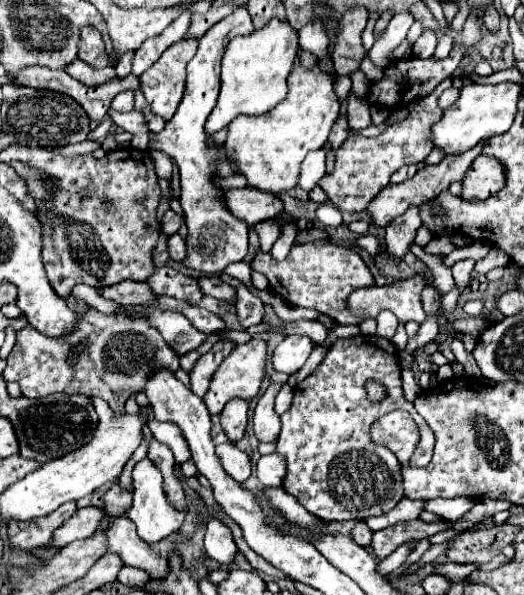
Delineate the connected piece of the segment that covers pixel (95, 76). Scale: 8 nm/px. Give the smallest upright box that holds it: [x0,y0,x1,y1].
[67,59,117,87]

